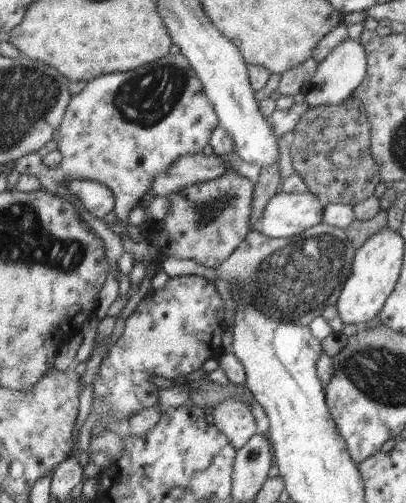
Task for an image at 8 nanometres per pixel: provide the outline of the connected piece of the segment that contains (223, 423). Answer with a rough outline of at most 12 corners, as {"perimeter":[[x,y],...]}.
{"perimeter":[[225,398],[213,426],[237,450],[256,435],[252,406]]}

